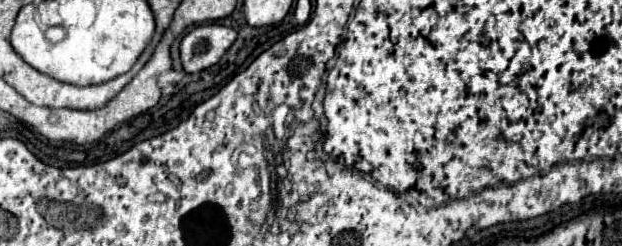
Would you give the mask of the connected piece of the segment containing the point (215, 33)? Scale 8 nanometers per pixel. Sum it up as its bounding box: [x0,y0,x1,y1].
[180,24,236,72]

